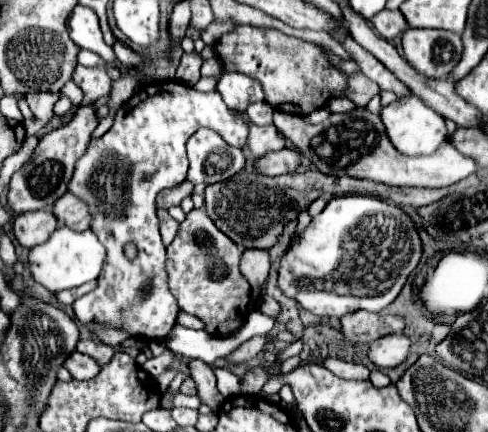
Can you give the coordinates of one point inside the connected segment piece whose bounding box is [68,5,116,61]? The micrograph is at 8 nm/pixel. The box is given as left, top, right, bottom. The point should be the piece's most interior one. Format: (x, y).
(83, 25)

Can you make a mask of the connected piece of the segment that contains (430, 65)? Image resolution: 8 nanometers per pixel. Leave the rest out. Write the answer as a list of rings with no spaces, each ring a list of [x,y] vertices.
[[[406,29],[404,59],[428,79],[446,79],[462,57],[462,39],[442,29]]]

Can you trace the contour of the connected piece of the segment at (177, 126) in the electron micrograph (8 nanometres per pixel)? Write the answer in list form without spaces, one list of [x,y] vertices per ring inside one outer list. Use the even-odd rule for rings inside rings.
[[[180,81],[142,85],[138,93],[134,93],[134,97],[126,101],[126,105],[122,105],[122,109],[116,113],[116,119],[110,131],[90,141],[88,151],[76,163],[76,171],[68,185],[68,191],[72,191],[74,195],[78,195],[90,205],[90,211],[94,217],[92,231],[96,233],[100,243],[106,247],[106,261],[98,277],[98,287],[92,293],[72,303],[74,313],[82,323],[106,321],[106,323],[126,329],[132,337],[142,337],[142,339],[164,339],[168,331],[174,327],[176,315],[180,309],[174,301],[174,295],[170,293],[166,285],[166,265],[164,265],[166,247],[162,245],[162,237],[158,231],[158,215],[156,215],[154,199],[162,189],[178,185],[186,179],[186,171],[188,171],[186,141],[200,127],[214,129],[220,135],[224,133],[226,143],[234,147],[244,147],[248,139],[248,119],[240,113],[230,111],[218,91],[202,93]],[[128,241],[136,243],[138,247],[138,257],[134,261],[124,259],[124,253],[122,253]]]

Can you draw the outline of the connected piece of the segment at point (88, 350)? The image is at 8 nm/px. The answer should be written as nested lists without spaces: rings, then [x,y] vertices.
[[[80,341],[76,345],[76,351],[84,353],[84,355],[92,355],[94,361],[100,363],[100,367],[104,367],[106,363],[110,363],[110,357],[114,357],[114,347],[108,347],[108,345],[102,345],[98,341]]]

